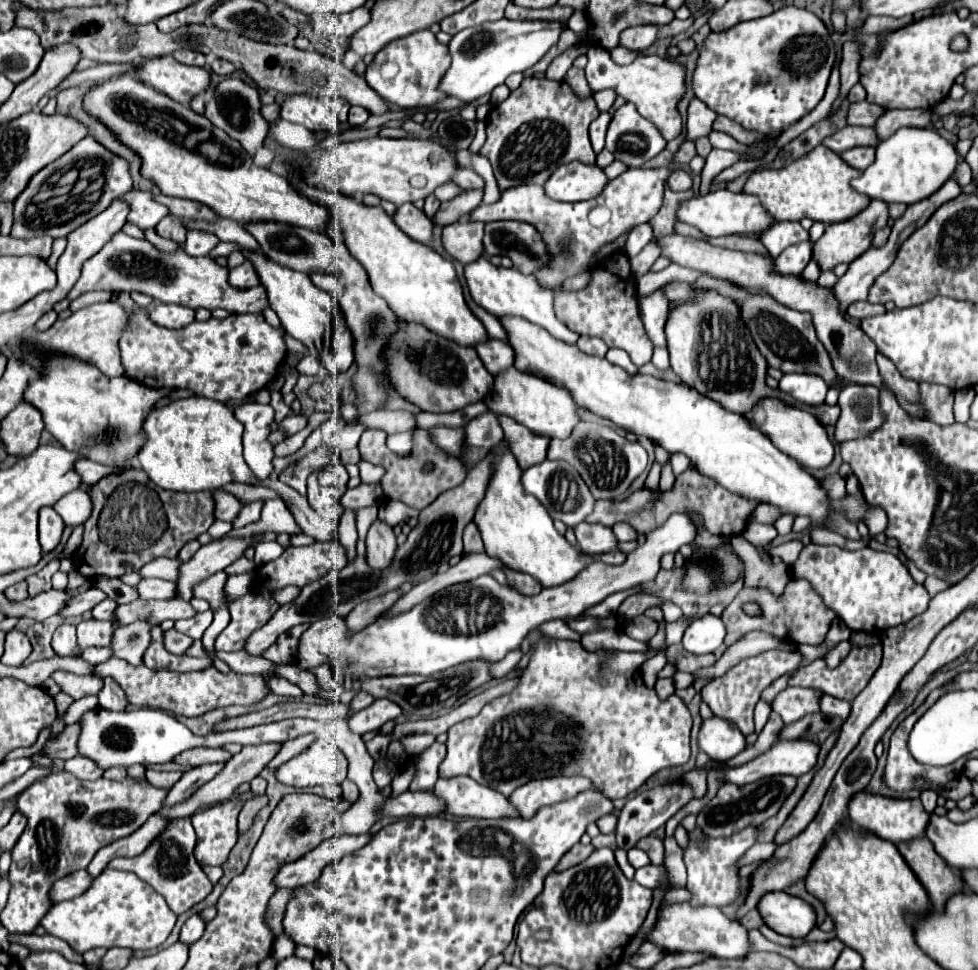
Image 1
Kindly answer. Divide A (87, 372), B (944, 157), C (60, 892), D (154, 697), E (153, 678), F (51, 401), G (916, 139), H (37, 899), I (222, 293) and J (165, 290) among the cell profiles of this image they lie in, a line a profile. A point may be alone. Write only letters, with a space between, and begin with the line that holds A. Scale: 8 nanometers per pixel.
A F
B G
C
D E
H
I J

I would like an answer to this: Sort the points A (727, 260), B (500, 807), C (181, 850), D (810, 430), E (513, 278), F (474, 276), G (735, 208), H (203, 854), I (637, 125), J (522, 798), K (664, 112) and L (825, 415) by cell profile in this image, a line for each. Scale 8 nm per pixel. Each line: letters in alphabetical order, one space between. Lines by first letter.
A
B
C
D
E F
G
H
I
J
K
L

